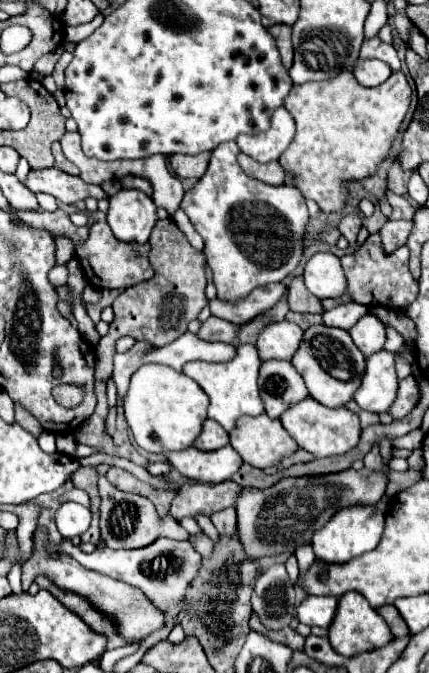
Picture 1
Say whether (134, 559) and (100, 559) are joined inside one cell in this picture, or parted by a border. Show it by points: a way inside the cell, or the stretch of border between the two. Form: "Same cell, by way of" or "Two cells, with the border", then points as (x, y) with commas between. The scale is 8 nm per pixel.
Same cell, by way of (134, 560)

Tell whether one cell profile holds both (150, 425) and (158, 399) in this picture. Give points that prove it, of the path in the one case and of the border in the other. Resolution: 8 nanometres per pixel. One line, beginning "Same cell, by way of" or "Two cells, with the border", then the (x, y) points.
Same cell, by way of (152, 412)

